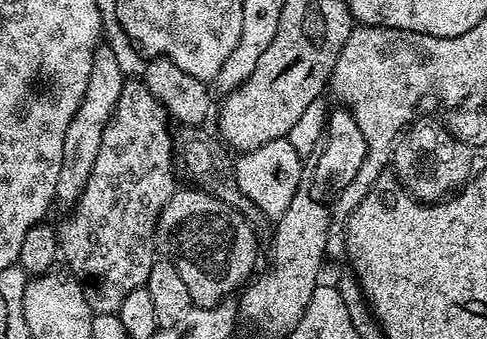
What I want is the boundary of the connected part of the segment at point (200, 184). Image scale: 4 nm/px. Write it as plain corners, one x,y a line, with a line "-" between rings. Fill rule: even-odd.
179,126
172,135
175,170
203,193
228,203
238,213
244,215
246,221
255,231
255,237
261,246
268,247
275,235
273,220
264,215
256,203
252,203
240,191
235,179
234,159
225,144
217,137
212,137
207,128
199,126

